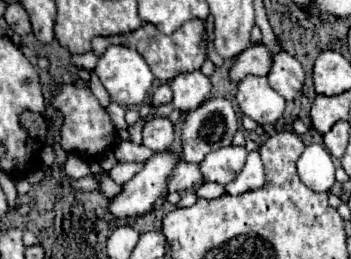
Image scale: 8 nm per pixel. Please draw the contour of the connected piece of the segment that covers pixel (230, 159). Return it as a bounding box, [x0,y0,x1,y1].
[200,146,248,186]

